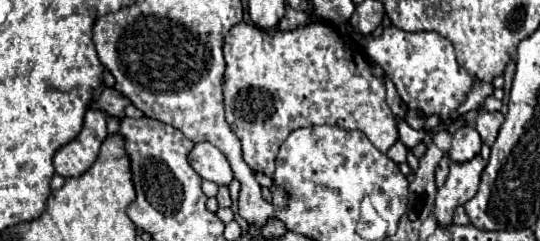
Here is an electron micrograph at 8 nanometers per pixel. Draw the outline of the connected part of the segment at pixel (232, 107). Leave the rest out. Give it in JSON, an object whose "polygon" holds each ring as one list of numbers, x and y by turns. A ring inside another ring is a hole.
{"polygon":[[310,21,292,31,264,31,250,23,238,23,226,33,224,59,226,71,222,85,226,119,242,143,242,155,252,173,260,171,272,179,274,157,278,155,282,141,286,141,294,129,306,125,342,125,342,129,358,129,380,153,388,153,398,141,396,119,386,103,384,77,372,73,372,65,356,41,346,41,338,27,326,21]]}

